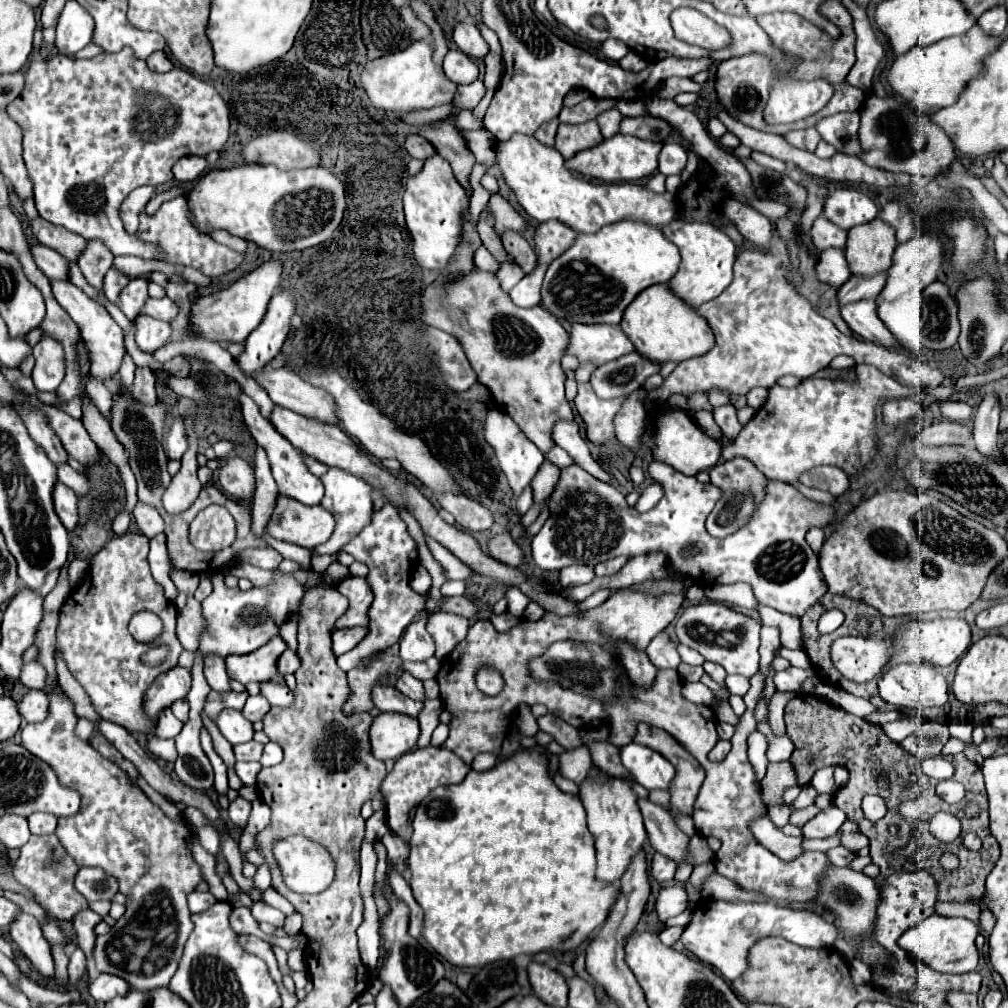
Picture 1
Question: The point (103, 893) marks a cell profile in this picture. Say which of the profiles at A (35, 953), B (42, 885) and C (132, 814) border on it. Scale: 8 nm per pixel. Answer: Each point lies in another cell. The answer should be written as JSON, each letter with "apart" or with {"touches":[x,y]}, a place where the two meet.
{"A":"apart","B":{"touches":[78,890]},"C":{"touches":[106,873]}}

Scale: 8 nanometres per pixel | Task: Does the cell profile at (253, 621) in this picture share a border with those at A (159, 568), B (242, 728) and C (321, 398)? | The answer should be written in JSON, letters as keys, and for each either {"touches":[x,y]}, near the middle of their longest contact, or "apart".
{"A":"apart","B":"apart","C":"apart"}

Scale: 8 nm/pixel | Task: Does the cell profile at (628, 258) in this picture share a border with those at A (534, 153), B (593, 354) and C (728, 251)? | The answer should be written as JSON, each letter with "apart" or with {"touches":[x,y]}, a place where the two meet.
{"A":{"touches":[619,221]},"B":{"touches":[595,323]},"C":{"touches":[676,247]}}

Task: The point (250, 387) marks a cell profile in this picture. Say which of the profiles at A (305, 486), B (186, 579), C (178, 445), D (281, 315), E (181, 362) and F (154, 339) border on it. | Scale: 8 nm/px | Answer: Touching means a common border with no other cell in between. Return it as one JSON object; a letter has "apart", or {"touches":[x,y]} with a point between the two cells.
{"A":{"touches":[256,405]},"B":"apart","C":"apart","D":{"touches":[243,373]},"E":"apart","F":"apart"}

